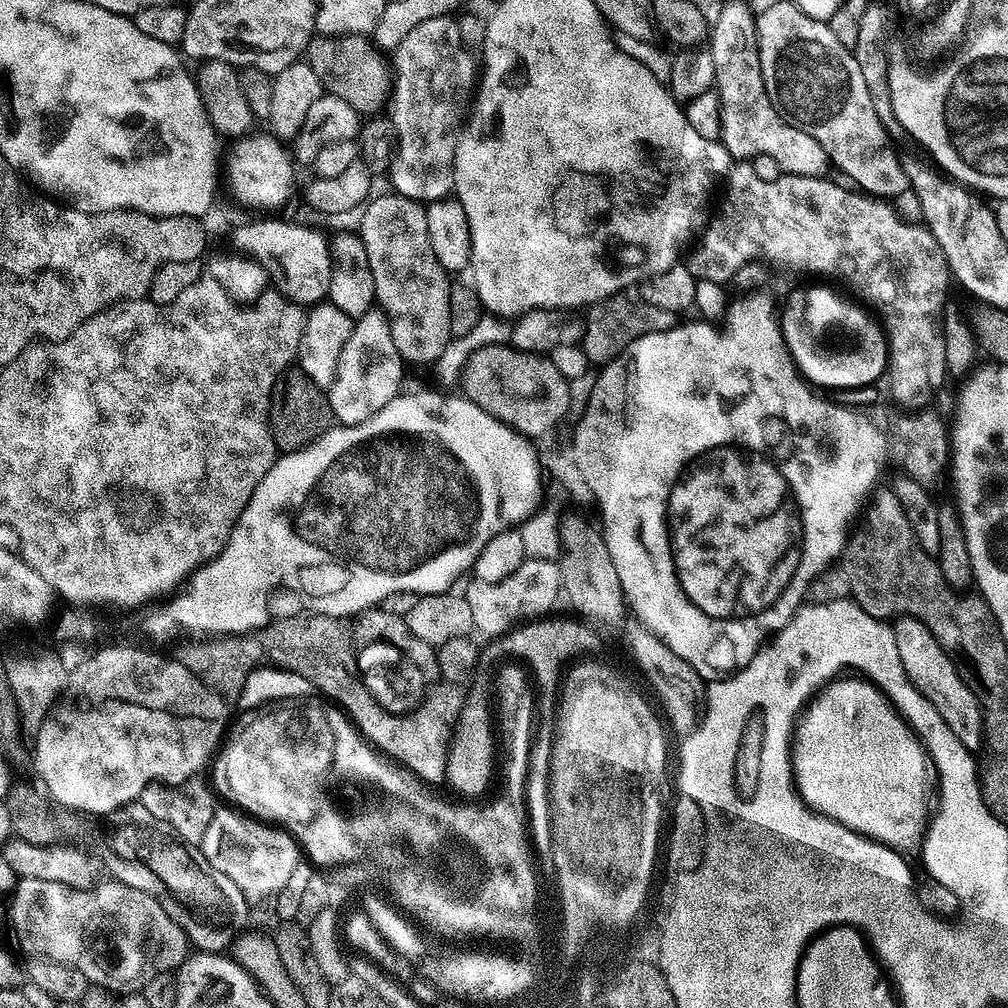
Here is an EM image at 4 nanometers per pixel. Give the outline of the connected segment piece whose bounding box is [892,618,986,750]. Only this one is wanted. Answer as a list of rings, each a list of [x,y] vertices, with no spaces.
[[[898,620],[892,633],[898,646],[898,658],[902,658],[902,670],[906,670],[906,678],[910,678],[913,686],[936,707],[938,714],[942,714],[950,730],[954,730],[958,742],[962,742],[962,746],[970,750],[976,750],[980,743],[983,745],[986,740],[984,712],[970,686],[966,686],[966,682],[958,674],[952,655],[940,645],[934,634],[930,634],[930,630],[926,630],[926,626],[922,626],[917,620]]]

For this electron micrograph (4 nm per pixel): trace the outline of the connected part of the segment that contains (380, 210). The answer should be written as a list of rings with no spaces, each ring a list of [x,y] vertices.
[[[387,195],[367,201],[358,229],[360,241],[364,244],[370,288],[376,291],[375,303],[387,312],[388,319],[392,321],[392,337],[400,357],[409,365],[432,366],[453,338],[450,330],[453,281],[430,246],[425,205],[404,196]]]

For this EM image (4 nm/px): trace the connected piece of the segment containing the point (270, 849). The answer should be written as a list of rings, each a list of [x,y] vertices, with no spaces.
[[[217,807],[213,811],[210,824],[206,826],[198,845],[199,855],[212,871],[226,874],[226,878],[230,878],[230,882],[242,890],[248,905],[264,904],[267,900],[269,903],[278,890],[286,886],[286,878],[290,878],[296,865],[301,863],[301,849],[295,837],[284,828],[228,808]]]

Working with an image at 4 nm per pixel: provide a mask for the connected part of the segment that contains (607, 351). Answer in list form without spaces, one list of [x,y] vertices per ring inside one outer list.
[[[613,294],[605,300],[587,309],[582,320],[582,331],[578,341],[580,349],[588,359],[589,365],[603,366],[614,359],[630,342],[642,338],[646,334],[665,332],[675,328],[678,323],[677,313],[662,310],[658,306],[650,306],[636,294]]]

